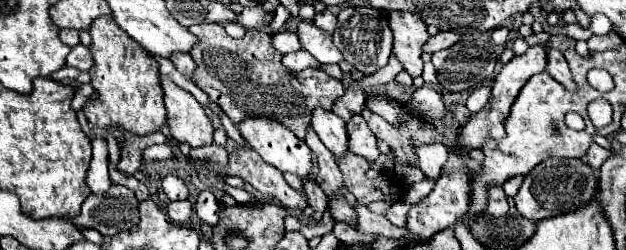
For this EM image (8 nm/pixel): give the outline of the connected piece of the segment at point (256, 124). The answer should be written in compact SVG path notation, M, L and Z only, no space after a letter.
M245 118L237 124L241 136L245 138L245 142L271 166L275 166L281 172L293 172L297 176L307 176L311 172L311 150L309 146L299 140L289 128L285 128L281 122L273 122L267 118Z

